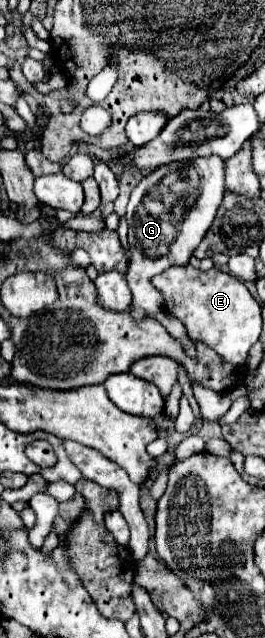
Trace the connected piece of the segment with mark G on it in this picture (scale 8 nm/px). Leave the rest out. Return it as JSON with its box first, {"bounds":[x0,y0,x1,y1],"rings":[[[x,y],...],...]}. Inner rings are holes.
{"bounds":[125,156,225,320],"rings":[[[219,156],[165,164],[145,176],[131,192],[127,204],[131,262],[125,280],[131,290],[129,314],[135,320],[157,316],[165,298],[153,288],[151,278],[171,266],[187,266],[193,250],[207,234],[225,192],[225,162]]]}

